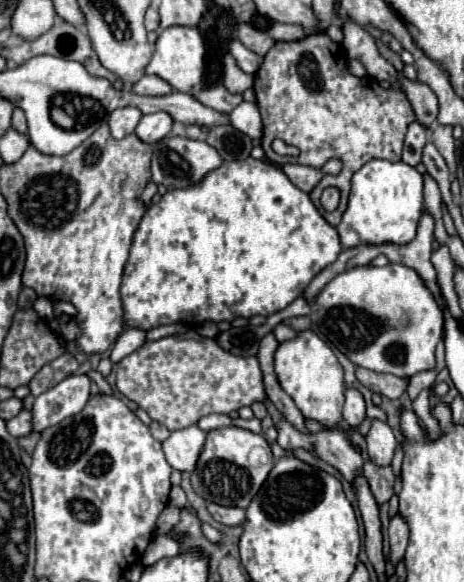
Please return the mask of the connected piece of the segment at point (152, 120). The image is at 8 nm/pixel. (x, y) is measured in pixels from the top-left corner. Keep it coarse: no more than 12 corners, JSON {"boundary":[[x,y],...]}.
{"boundary":[[164,111],[144,115],[136,135],[154,143],[168,135],[174,119]]}

